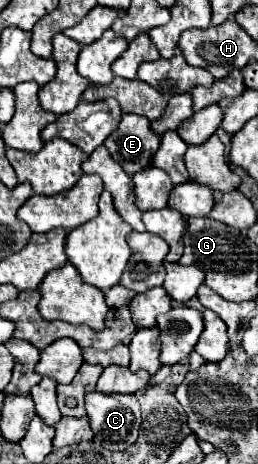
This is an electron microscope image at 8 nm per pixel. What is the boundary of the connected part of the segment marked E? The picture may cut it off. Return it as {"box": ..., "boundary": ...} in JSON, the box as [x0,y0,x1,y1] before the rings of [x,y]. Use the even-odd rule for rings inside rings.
{"box":[104,115,160,175],"boundary":[[[124,115],[104,147],[128,175],[134,175],[152,163],[152,157],[160,147],[160,137],[150,129],[146,117]]]}

